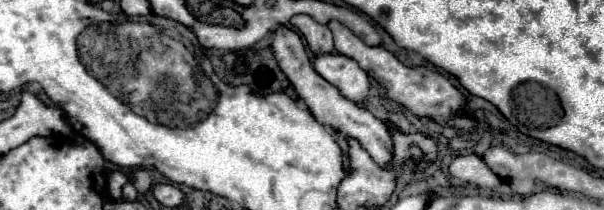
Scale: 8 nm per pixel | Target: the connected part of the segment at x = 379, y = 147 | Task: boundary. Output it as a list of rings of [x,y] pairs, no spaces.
[[[278,26],[274,30],[274,42],[272,42],[272,52],[274,52],[274,58],[278,60],[278,66],[280,70],[288,76],[288,80],[292,82],[296,94],[306,102],[306,106],[310,108],[310,112],[316,116],[318,122],[326,124],[326,126],[332,126],[336,130],[342,130],[346,136],[354,136],[362,142],[362,146],[370,152],[370,156],[382,166],[386,168],[390,164],[390,158],[392,158],[392,140],[388,136],[388,128],[376,118],[372,116],[368,110],[356,106],[354,102],[346,100],[338,88],[334,88],[330,82],[322,80],[322,76],[318,76],[318,72],[314,72],[314,66],[308,58],[308,52],[306,52],[306,46],[300,38],[300,34],[288,26]]]

